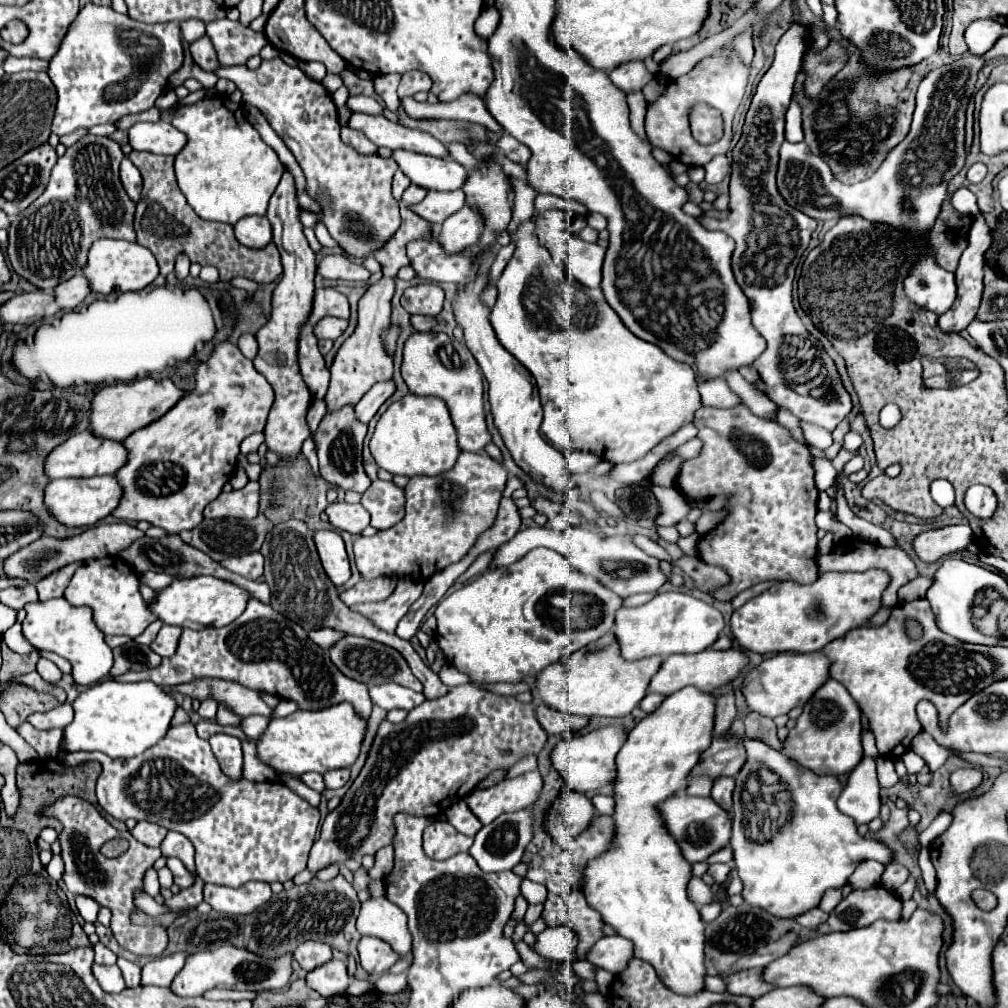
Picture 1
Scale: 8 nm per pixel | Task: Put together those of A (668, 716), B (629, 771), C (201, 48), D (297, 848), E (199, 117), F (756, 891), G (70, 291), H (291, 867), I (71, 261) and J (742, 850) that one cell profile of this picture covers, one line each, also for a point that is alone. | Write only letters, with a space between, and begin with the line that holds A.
A B
C
D H
E
F J
G
I

